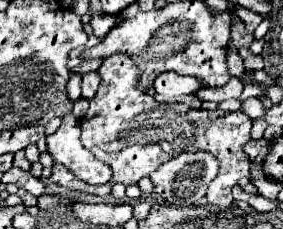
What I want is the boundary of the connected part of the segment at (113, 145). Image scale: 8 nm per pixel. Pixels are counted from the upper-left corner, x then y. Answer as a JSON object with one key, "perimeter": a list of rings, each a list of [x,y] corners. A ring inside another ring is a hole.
{"perimeter":[[[114,53],[106,57],[98,69],[102,81],[100,87],[90,101],[90,109],[80,119],[82,137],[92,137],[94,153],[100,161],[108,159],[112,167],[112,179],[106,185],[86,185],[80,183],[66,167],[60,163],[52,165],[50,181],[56,185],[64,185],[72,191],[92,193],[98,197],[108,197],[112,185],[138,183],[142,177],[150,175],[158,169],[160,163],[176,157],[182,151],[210,151],[218,161],[220,169],[215,182],[208,187],[206,199],[210,205],[230,207],[232,205],[232,187],[240,177],[248,177],[250,159],[244,153],[244,145],[250,141],[252,119],[242,111],[204,111],[204,109],[188,109],[180,103],[156,103],[152,95],[140,93],[138,89],[138,73],[132,57],[124,53]],[[108,131],[110,135],[102,135]],[[116,133],[116,135],[114,135]]]}

